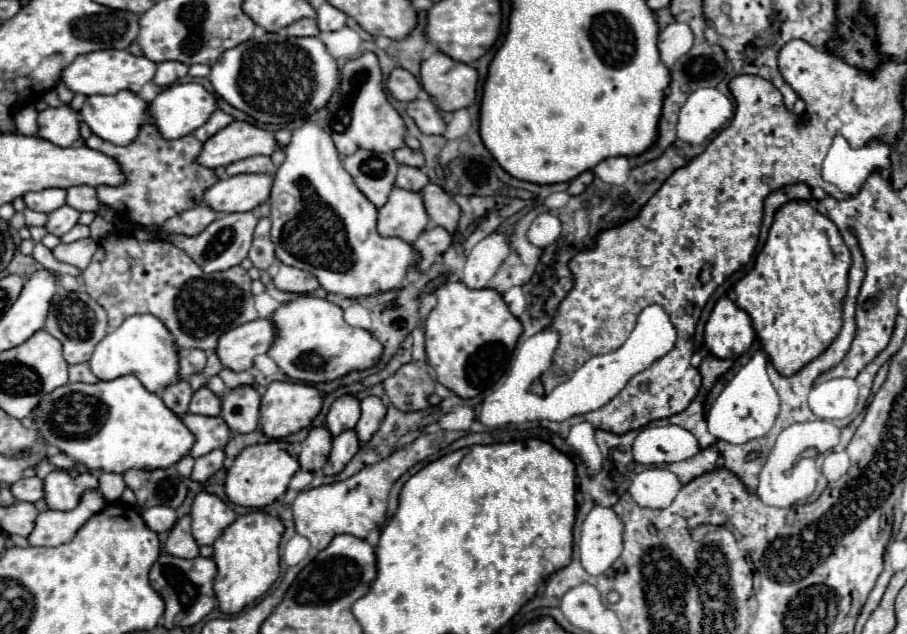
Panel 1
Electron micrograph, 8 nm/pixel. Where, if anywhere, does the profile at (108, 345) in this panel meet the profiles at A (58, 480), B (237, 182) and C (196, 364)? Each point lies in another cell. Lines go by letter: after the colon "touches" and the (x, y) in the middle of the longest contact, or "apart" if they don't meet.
A: apart
B: apart
C: touches (179, 364)

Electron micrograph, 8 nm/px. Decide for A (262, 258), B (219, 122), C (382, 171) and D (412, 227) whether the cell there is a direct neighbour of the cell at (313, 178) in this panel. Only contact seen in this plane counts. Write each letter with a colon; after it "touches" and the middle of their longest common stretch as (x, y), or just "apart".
A: touches (272, 240)
B: apart
C: touches (356, 184)
D: touches (388, 236)

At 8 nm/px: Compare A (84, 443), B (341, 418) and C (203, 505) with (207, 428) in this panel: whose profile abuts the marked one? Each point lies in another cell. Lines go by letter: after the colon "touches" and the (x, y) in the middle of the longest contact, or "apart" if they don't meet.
A: touches (191, 431)
B: apart
C: apart

